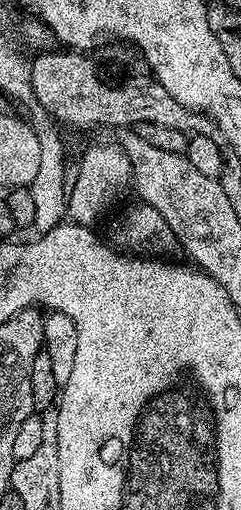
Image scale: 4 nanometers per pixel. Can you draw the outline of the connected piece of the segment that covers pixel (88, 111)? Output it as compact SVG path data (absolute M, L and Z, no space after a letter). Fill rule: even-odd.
M40 51L36 58L31 58L28 66L30 83L36 96L36 105L44 108L52 118L61 126L77 125L80 129L86 129L90 125L124 125L120 127L133 127L138 123L156 123L164 127L170 127L174 132L187 135L206 135L215 138L218 130L211 117L205 113L195 113L194 110L186 108L166 87L149 83L149 85L107 85L104 81L96 78L96 69L92 66L91 56L80 51L60 51L64 53L48 53L52 51Z

